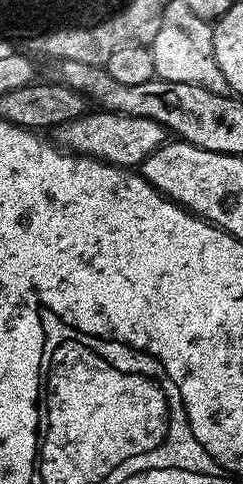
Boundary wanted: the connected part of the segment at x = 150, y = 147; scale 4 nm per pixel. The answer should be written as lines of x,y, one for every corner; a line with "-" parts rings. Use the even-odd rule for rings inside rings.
95,109
55,128
56,146
74,155
87,155
110,163
112,167
140,168
147,157
158,151
167,142
167,132
157,121
147,117
120,115
118,111

